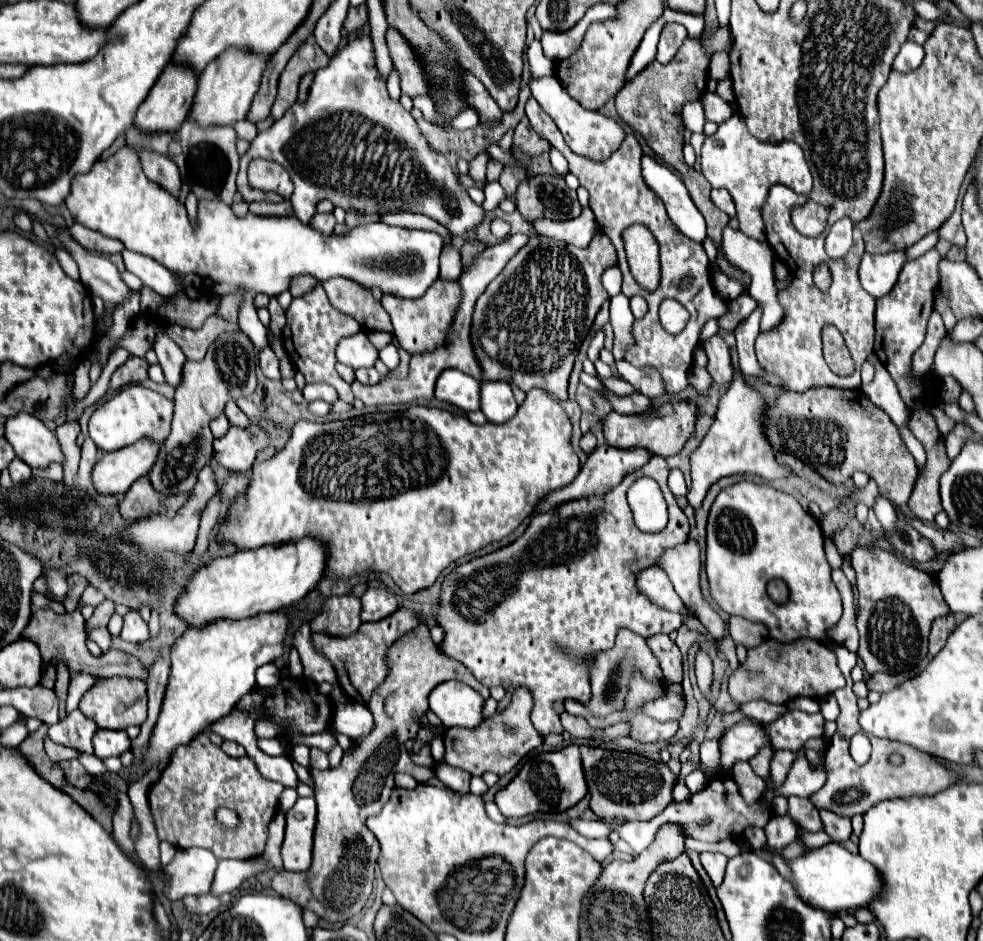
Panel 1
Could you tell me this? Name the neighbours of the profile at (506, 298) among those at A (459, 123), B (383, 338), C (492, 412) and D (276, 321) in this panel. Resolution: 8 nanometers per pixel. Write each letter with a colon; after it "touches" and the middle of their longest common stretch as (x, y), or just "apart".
A: apart
B: apart
C: touches (497, 379)
D: apart

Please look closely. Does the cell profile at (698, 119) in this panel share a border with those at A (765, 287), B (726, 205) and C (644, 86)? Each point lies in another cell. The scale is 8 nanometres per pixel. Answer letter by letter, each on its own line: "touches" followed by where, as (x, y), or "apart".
A: apart
B: apart
C: touches (681, 108)

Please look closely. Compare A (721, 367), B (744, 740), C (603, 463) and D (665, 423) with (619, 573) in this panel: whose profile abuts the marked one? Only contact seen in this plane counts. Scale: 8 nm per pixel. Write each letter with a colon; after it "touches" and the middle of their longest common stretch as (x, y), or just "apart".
A: apart
B: apart
C: touches (595, 494)
D: touches (660, 455)

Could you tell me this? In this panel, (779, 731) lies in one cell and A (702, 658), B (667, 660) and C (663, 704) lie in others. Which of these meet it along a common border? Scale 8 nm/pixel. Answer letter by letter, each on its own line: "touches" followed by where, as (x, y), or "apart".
A: apart
B: apart
C: apart

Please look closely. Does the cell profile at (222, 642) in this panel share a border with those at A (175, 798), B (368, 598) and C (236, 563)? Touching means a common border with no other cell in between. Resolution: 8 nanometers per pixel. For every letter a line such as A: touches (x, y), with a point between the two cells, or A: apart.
A: touches (179, 746)
B: apart
C: touches (237, 619)

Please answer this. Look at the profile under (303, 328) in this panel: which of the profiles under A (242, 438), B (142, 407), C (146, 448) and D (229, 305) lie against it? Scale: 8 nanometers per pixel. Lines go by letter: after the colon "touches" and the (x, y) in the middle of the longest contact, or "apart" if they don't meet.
A: apart
B: apart
C: apart
D: apart

